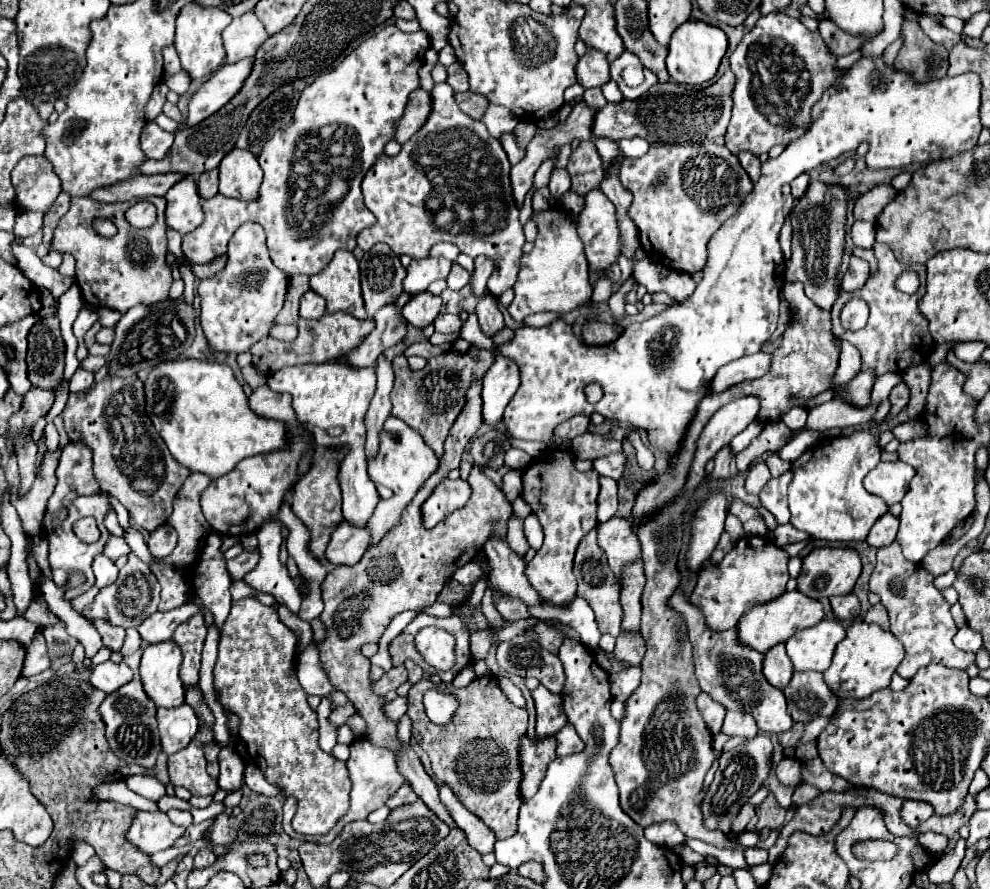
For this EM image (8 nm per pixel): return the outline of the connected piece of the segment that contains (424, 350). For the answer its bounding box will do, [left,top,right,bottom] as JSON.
[404,341,432,359]

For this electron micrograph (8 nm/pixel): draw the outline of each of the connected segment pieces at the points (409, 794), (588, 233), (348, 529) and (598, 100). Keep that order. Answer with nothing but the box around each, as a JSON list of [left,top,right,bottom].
[[387,784,417,810],[577,188,623,274],[325,520,365,566],[583,88,607,108]]

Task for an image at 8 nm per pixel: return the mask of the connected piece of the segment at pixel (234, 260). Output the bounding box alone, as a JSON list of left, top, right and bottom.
[201,222,287,352]

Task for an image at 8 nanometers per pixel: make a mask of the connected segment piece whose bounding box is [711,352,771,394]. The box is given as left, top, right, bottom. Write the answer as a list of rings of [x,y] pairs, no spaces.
[[[759,352],[759,354],[743,356],[741,360],[721,366],[717,370],[715,378],[711,380],[711,394],[725,392],[727,388],[741,384],[743,380],[753,380],[753,378],[765,376],[765,372],[769,370],[769,360],[771,360],[771,354]]]

